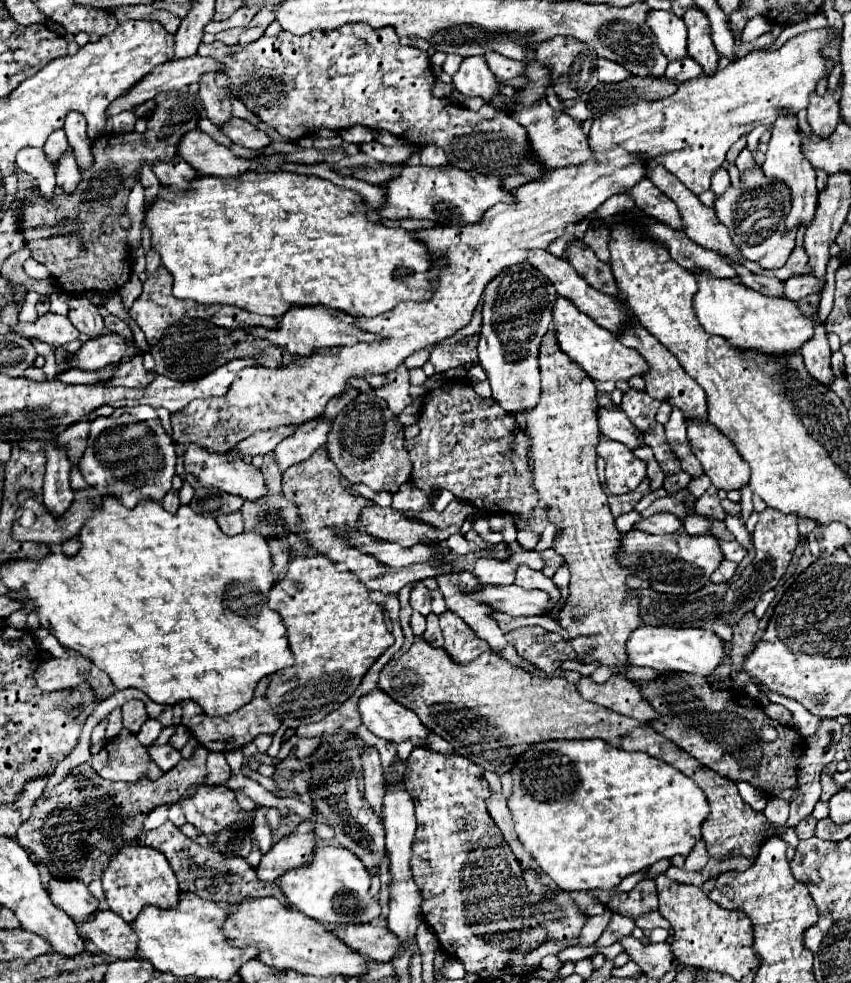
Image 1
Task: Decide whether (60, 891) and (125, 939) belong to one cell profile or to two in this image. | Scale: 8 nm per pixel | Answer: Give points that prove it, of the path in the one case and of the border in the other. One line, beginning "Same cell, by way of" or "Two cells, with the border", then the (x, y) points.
Two cells, with the border (77, 924), (86, 921), (86, 919), (91, 919), (93, 914), (96, 914), (99, 910), (102, 910), (104, 907)

